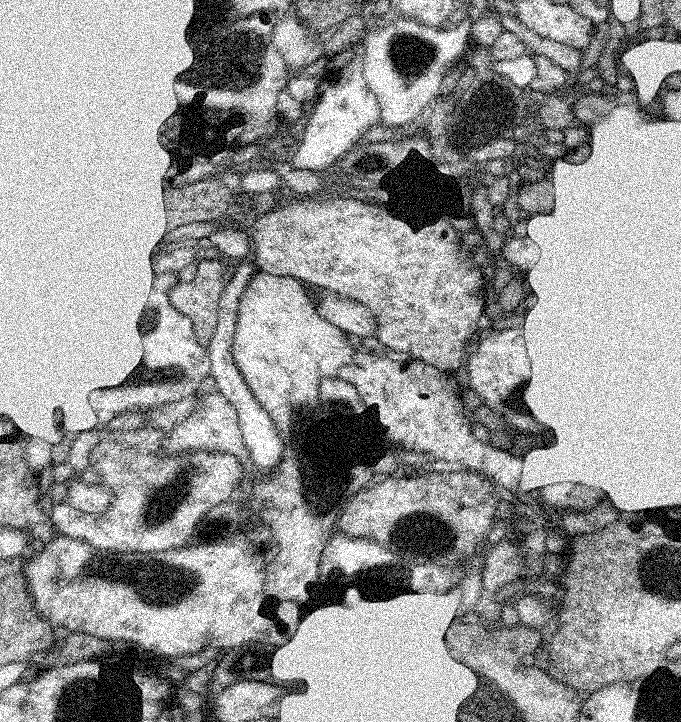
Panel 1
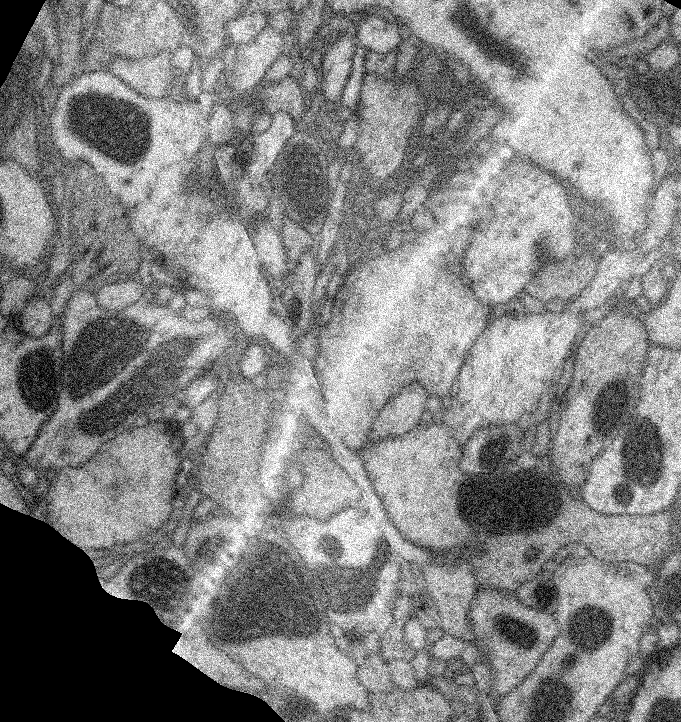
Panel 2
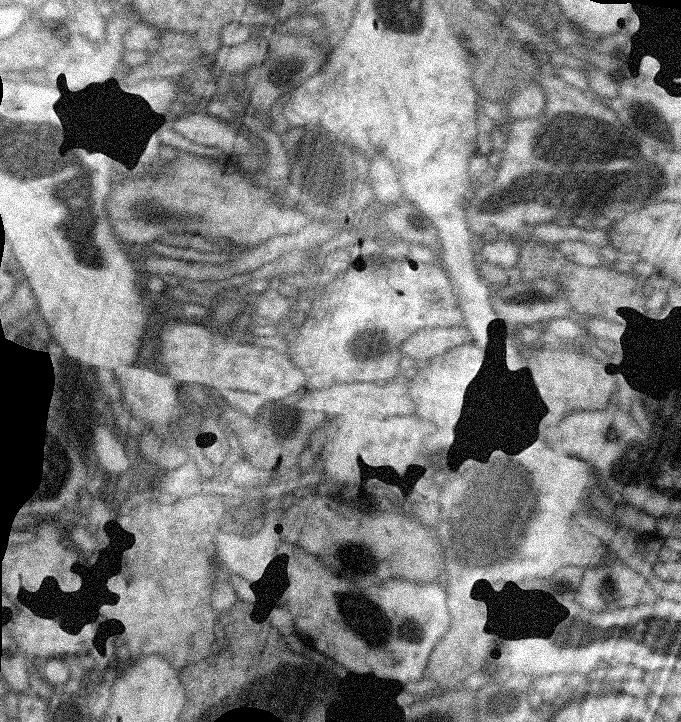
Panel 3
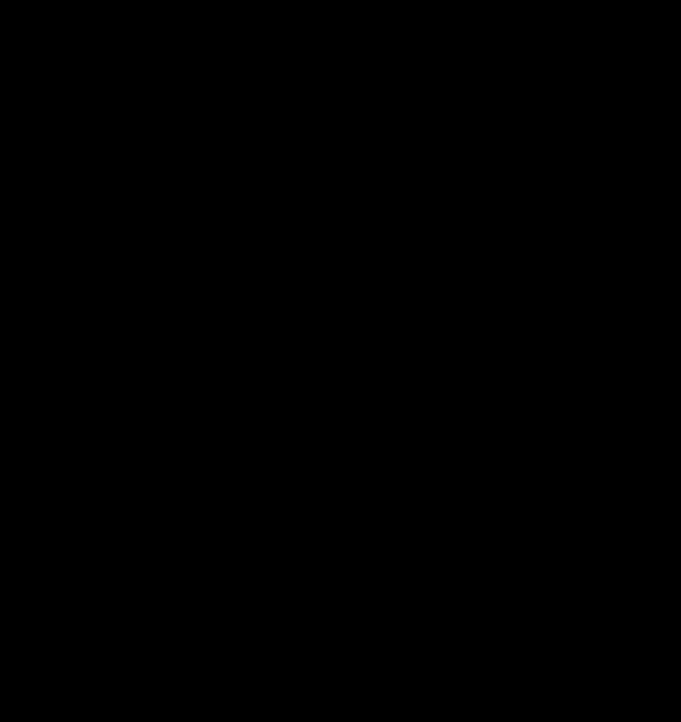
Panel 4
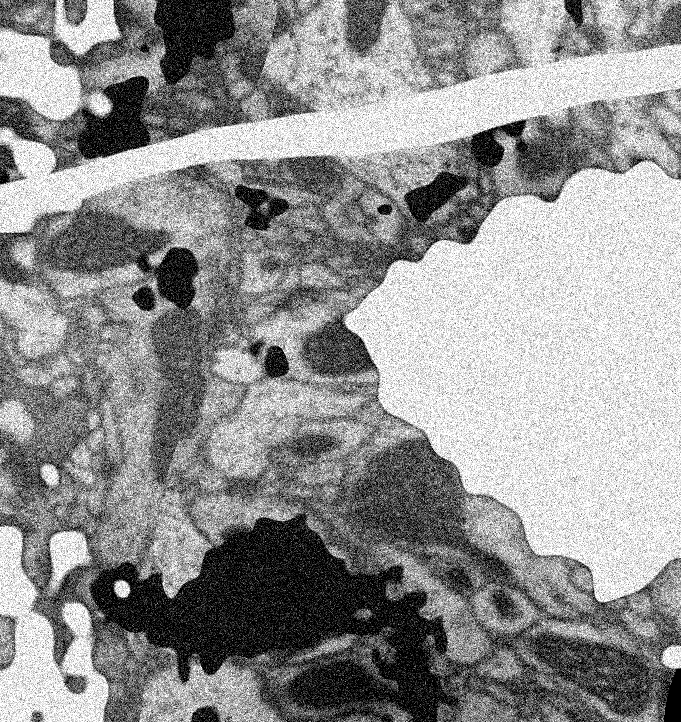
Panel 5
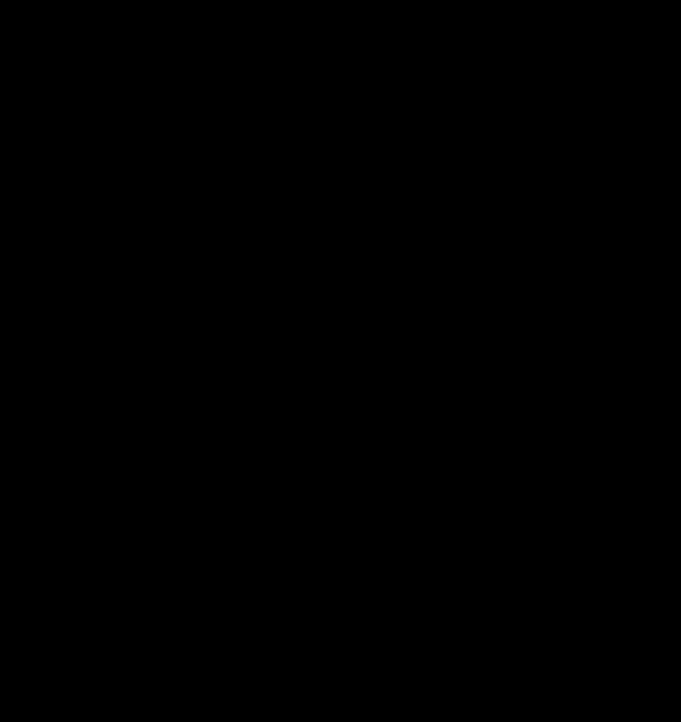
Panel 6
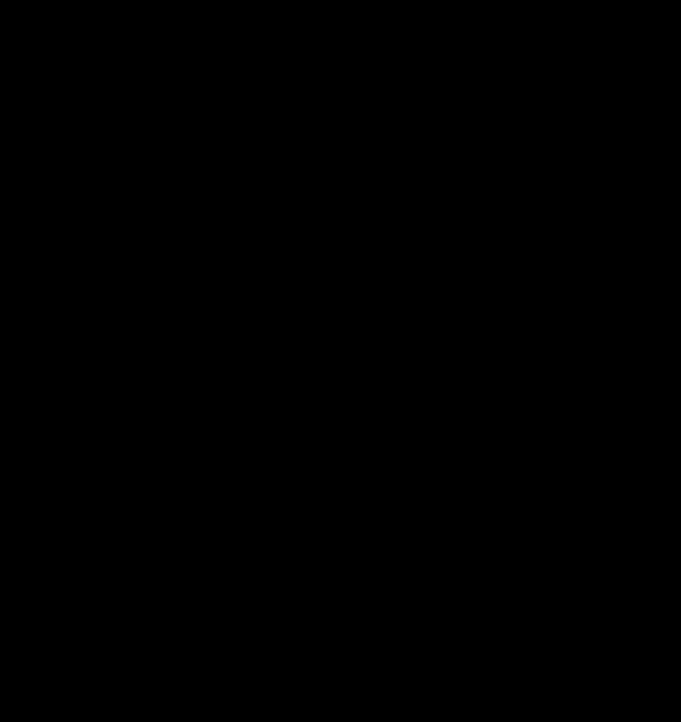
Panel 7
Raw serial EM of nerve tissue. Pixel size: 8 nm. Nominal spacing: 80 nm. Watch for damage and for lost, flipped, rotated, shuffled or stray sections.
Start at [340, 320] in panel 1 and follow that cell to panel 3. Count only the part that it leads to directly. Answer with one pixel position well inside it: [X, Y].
[427, 343]

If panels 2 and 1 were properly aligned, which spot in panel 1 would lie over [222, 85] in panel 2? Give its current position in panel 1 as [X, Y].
[523, 2]

